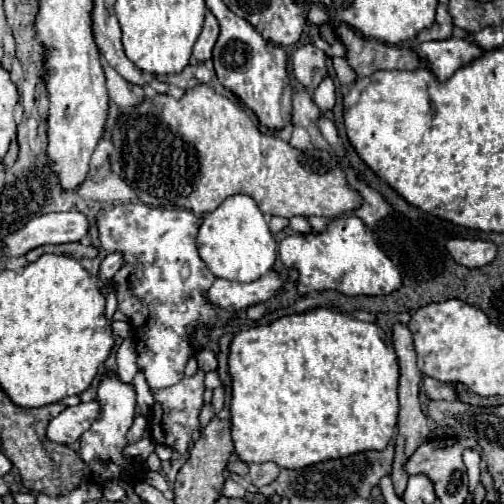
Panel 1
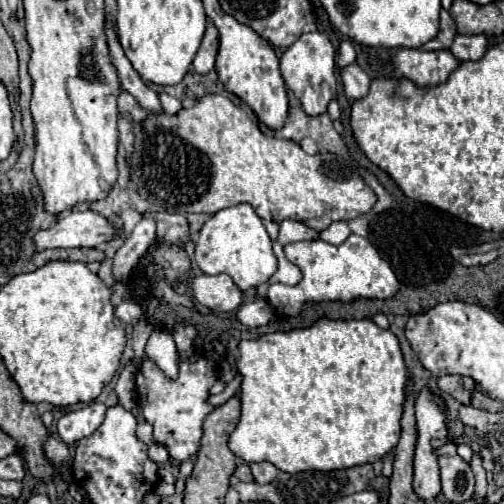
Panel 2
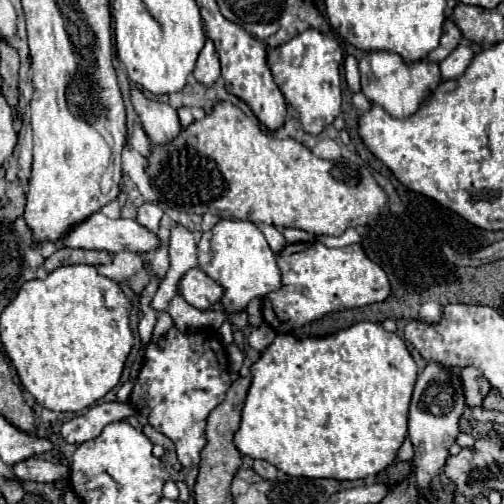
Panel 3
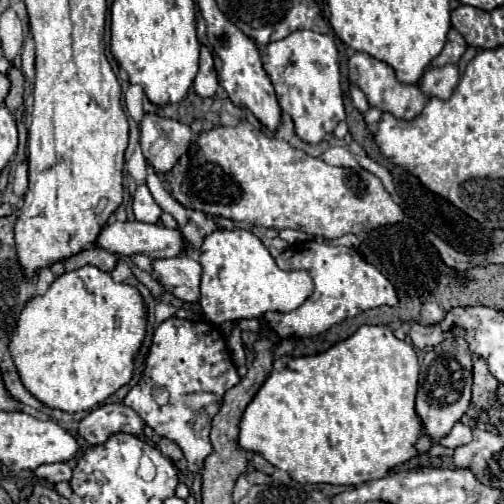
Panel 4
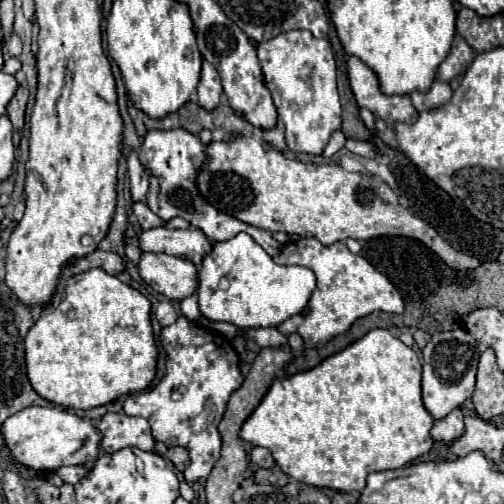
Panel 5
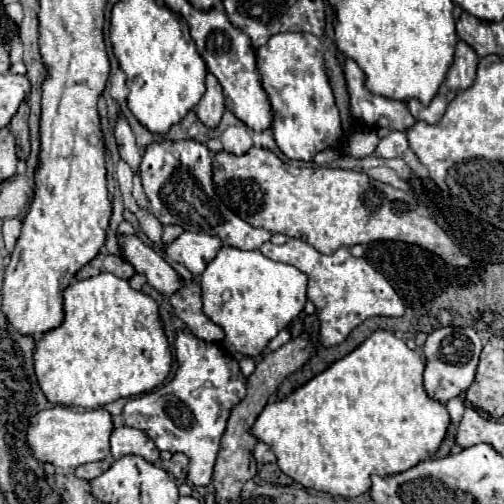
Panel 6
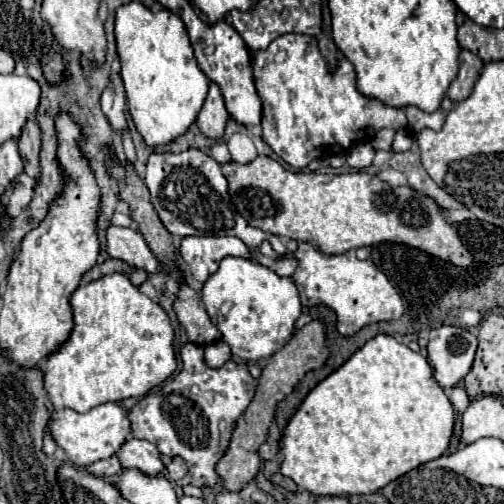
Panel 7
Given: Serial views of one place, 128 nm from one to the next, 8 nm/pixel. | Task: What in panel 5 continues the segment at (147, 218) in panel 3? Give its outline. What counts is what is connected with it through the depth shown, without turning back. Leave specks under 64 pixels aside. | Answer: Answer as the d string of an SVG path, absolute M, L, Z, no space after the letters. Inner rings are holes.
M130 152L130 156L128 156L128 174L130 174L132 200L146 204L146 196L148 196L148 174L144 172L144 168L142 168L136 152Z

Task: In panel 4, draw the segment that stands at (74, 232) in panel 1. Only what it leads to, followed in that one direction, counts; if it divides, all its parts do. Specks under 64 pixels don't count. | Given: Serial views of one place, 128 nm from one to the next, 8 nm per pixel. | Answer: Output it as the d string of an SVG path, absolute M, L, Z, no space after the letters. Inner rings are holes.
M112 222L106 224L100 230L100 236L96 238L96 246L102 246L104 250L120 256L134 256L134 254L146 254L148 258L174 258L178 254L184 254L190 250L188 242L184 240L180 230L170 230L162 224L144 224L144 222Z

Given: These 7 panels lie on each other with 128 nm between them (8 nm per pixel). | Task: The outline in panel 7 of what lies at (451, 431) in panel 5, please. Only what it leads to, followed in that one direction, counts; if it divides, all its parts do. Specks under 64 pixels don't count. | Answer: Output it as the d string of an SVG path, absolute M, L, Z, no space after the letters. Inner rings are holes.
M456 386L456 388L452 388L452 392L450 392L450 402L452 402L454 410L462 414L462 412L468 408L470 398L468 398L468 394L466 394L466 390L464 390L462 386Z

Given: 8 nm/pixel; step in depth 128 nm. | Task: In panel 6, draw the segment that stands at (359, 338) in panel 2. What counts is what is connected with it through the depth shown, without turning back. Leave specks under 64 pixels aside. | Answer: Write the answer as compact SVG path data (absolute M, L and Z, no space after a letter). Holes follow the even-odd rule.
M376 330L372 336L368 336L356 350L352 350L348 356L336 360L332 366L328 366L324 372L320 372L318 376L314 376L312 380L308 380L304 386L296 388L294 392L290 392L286 398L282 400L274 400L270 402L258 416L258 420L254 422L252 426L252 436L256 436L260 442L268 444L272 448L272 452L276 454L278 458L278 466L284 474L288 474L292 480L296 480L298 484L302 484L304 488L310 488L310 490L318 490L318 492L326 492L326 494L332 494L332 496L344 496L344 498L356 498L364 492L370 490L370 476L372 474L380 474L380 476L388 476L388 474L398 474L398 472L404 472L412 466L416 466L420 460L426 460L430 458L438 446L442 444L444 440L444 434L446 434L446 428L450 424L450 416L444 408L444 404L428 398L424 386L422 386L422 358L418 352L410 350L406 346L404 340L396 338L392 332L386 332L386 330Z

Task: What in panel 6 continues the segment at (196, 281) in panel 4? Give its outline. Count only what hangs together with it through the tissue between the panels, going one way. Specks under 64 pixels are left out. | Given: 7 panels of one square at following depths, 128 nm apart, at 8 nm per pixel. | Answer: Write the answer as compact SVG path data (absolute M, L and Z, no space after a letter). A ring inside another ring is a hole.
M118 236L124 258L136 268L138 274L144 274L148 284L160 294L172 296L182 288L180 274L146 242L136 236Z

